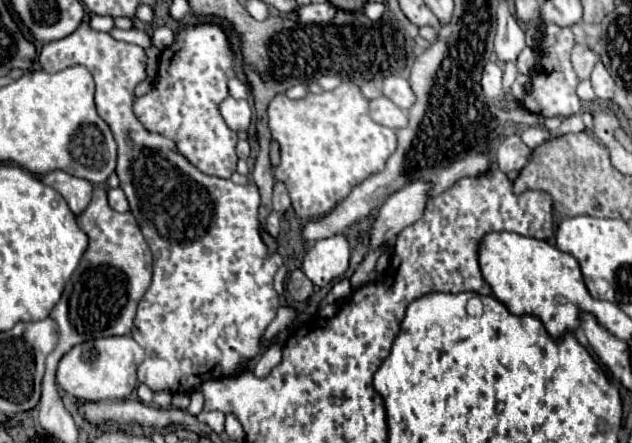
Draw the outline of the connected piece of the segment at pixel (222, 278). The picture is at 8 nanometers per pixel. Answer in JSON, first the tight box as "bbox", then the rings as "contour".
{"bbox":[39,21,283,393],"contour":[[[83,21],[77,31],[73,31],[71,35],[59,39],[59,41],[51,41],[47,43],[41,53],[39,53],[39,63],[41,67],[47,71],[47,73],[57,73],[61,69],[67,69],[71,65],[85,65],[93,79],[95,79],[95,85],[97,85],[97,91],[95,91],[95,105],[97,105],[97,113],[101,115],[101,119],[111,127],[113,135],[115,135],[115,141],[117,141],[117,147],[119,147],[119,159],[117,159],[117,175],[119,175],[119,181],[121,181],[121,189],[125,185],[125,195],[129,199],[129,207],[131,207],[131,213],[135,215],[149,247],[151,247],[151,253],[153,253],[153,281],[151,281],[151,287],[147,289],[147,293],[143,295],[143,299],[139,301],[139,309],[137,309],[137,315],[135,315],[135,325],[133,325],[133,333],[131,337],[145,349],[145,359],[143,363],[137,367],[137,379],[139,383],[145,383],[149,389],[153,391],[159,391],[159,389],[167,389],[171,393],[193,393],[203,381],[209,381],[209,379],[219,379],[219,377],[225,377],[225,375],[235,375],[239,373],[251,359],[255,359],[259,353],[261,353],[261,335],[265,331],[265,327],[273,321],[277,309],[279,309],[279,295],[277,291],[273,289],[273,277],[277,273],[277,269],[283,265],[283,257],[277,255],[277,253],[267,253],[267,245],[263,243],[261,235],[259,235],[259,191],[253,183],[247,183],[247,185],[235,185],[233,181],[229,179],[219,179],[219,177],[211,177],[211,175],[205,175],[201,173],[199,169],[195,169],[179,151],[175,151],[175,143],[159,133],[149,133],[139,121],[137,117],[133,115],[133,87],[137,83],[141,83],[147,75],[145,75],[145,51],[143,47],[139,45],[131,45],[131,43],[125,43],[125,41],[115,41],[109,33],[99,33],[99,31],[93,31],[89,27],[87,21]]]}

